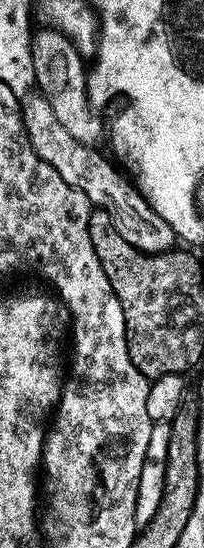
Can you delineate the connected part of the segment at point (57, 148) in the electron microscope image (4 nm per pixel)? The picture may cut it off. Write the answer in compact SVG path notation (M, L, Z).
M41 95L27 96L20 112L26 128L26 138L36 155L40 155L44 163L56 167L64 183L84 191L91 206L108 211L116 231L120 231L120 235L124 235L124 239L128 239L132 247L145 253L165 253L175 248L176 238L172 227L168 227L168 223L164 223L160 215L156 215L154 208L146 202L145 196L131 182L130 186L122 178L121 171L104 154L97 153L99 150L95 146L80 143L72 139L72 135L68 135L67 129L60 124L60 119L56 119L48 99Z

